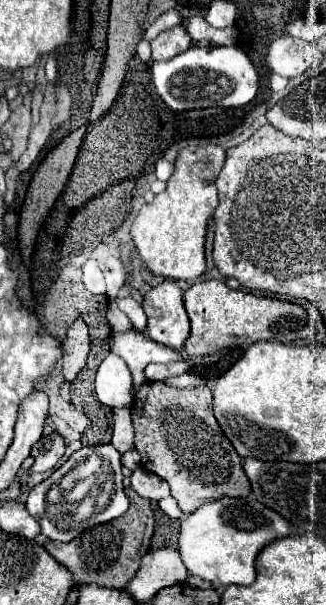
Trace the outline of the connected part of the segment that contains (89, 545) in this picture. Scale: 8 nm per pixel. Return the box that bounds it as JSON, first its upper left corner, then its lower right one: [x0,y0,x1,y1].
[44,487,154,589]

